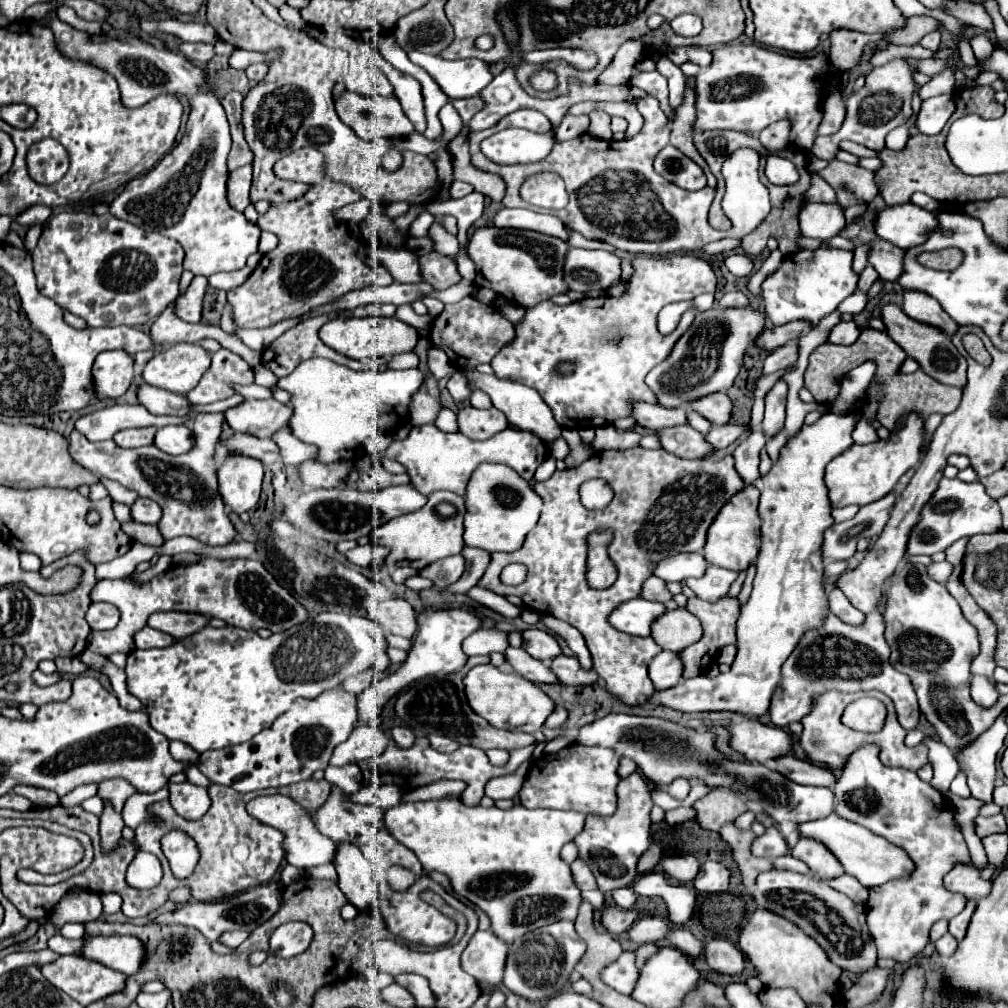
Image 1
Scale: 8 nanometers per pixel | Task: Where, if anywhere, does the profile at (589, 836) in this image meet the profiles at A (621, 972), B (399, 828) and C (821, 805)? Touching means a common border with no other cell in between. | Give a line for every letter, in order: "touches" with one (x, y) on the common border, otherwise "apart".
A: apart
B: touches (582, 828)
C: touches (642, 776)

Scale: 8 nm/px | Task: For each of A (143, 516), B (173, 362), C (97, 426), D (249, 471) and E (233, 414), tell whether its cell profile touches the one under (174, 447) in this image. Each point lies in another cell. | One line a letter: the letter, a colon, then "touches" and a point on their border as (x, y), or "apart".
A: apart
B: apart
C: touches (175, 424)
D: apart
E: apart

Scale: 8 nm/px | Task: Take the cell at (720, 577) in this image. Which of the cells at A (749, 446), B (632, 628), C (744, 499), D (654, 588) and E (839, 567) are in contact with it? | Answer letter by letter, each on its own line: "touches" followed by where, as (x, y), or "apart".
A: apart
B: apart
C: touches (724, 567)
D: apart
E: apart

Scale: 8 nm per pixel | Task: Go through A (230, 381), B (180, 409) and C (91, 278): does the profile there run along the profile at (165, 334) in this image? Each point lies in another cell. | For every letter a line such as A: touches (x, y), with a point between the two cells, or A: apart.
A: touches (239, 355)
B: apart
C: touches (160, 312)

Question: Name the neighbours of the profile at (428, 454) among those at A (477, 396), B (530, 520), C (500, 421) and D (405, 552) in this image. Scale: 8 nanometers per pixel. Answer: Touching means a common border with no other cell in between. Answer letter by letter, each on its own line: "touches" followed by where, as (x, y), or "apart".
A: apart
B: touches (497, 463)
C: touches (484, 439)
D: touches (447, 490)

